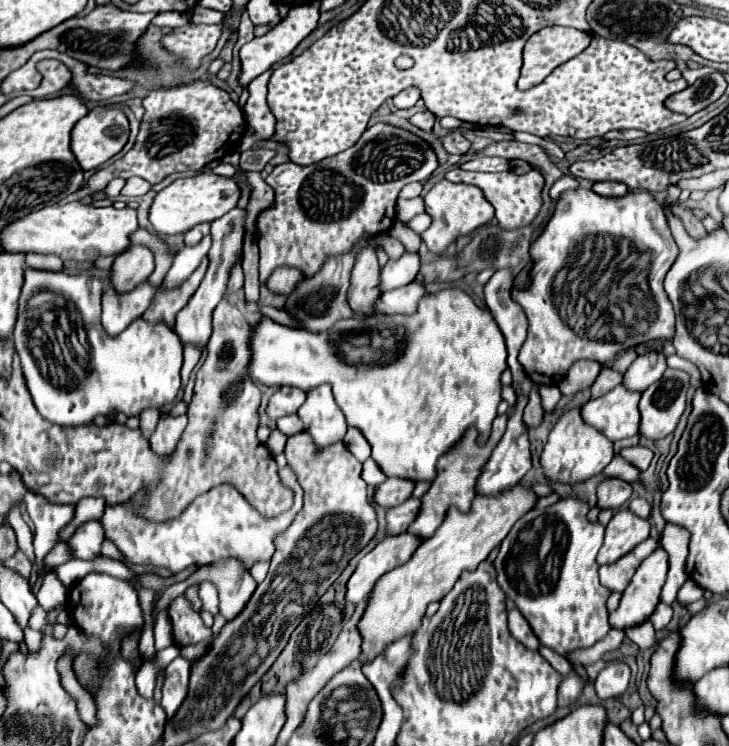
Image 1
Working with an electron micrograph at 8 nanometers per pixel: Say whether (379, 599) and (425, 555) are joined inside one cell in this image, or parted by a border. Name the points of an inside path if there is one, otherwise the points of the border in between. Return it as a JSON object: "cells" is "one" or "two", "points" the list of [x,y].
{"cells":"one","points":[[388,603]]}

